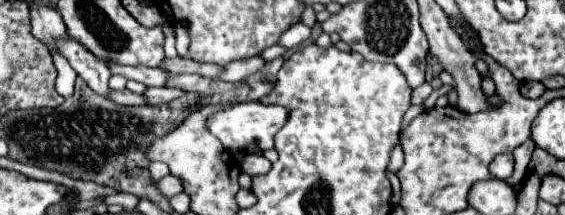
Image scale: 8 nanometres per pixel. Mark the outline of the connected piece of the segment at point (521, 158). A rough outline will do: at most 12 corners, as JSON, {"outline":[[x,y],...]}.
{"outline":[[532,139],[514,151],[516,175],[510,185],[522,181],[536,143]]}

